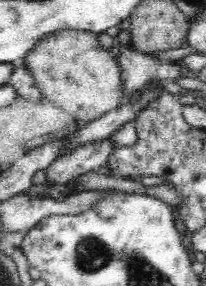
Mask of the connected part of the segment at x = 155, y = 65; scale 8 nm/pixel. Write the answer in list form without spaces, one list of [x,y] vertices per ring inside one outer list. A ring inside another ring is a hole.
[[[122,46],[120,57],[117,58],[122,72],[122,87],[128,96],[151,80],[172,80],[180,77],[179,64],[160,61],[145,54],[132,52],[128,46]]]

